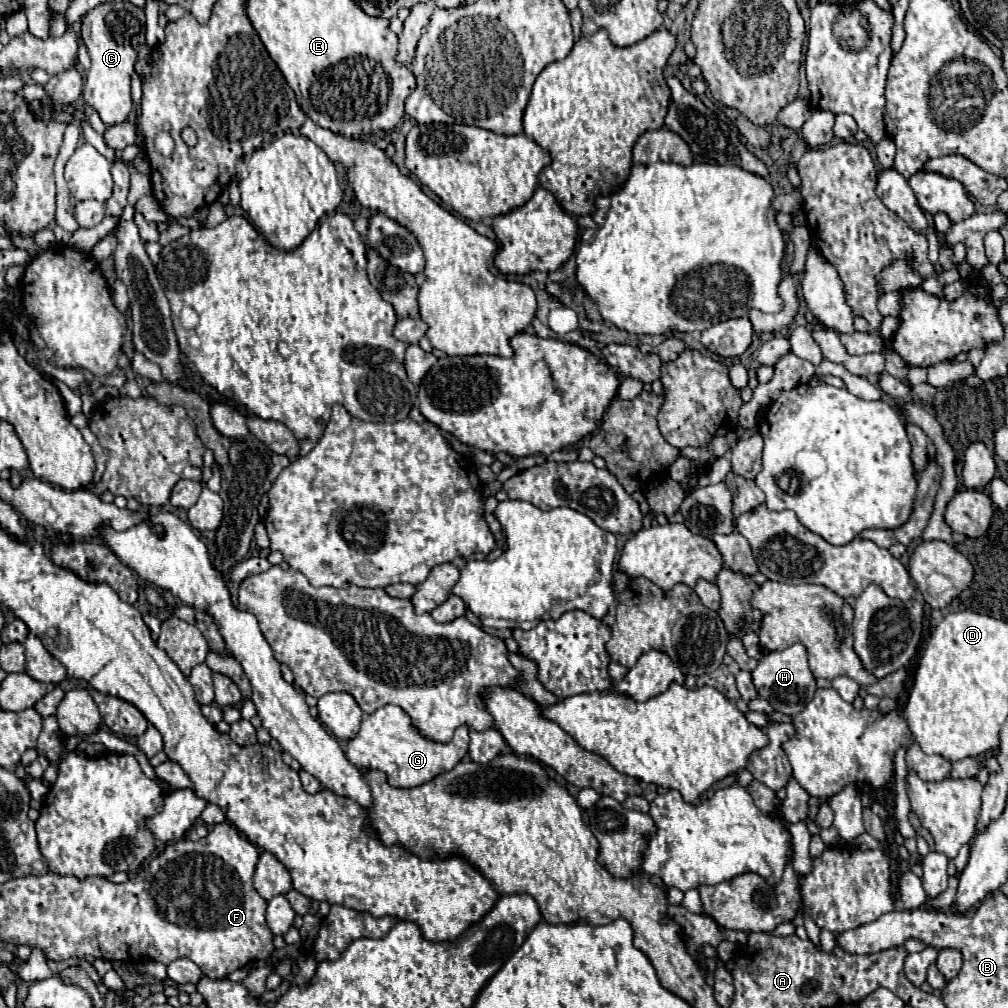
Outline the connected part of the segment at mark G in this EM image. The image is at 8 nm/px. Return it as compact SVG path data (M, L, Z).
M387 704L375 710L373 714L365 714L361 722L359 734L349 740L347 744L347 758L357 768L375 768L389 776L389 784L397 788L415 788L421 786L435 776L449 772L465 754L469 746L469 728L461 726L457 728L455 736L441 744L435 740L427 740L417 728L413 728L413 722L409 714L395 706Z

